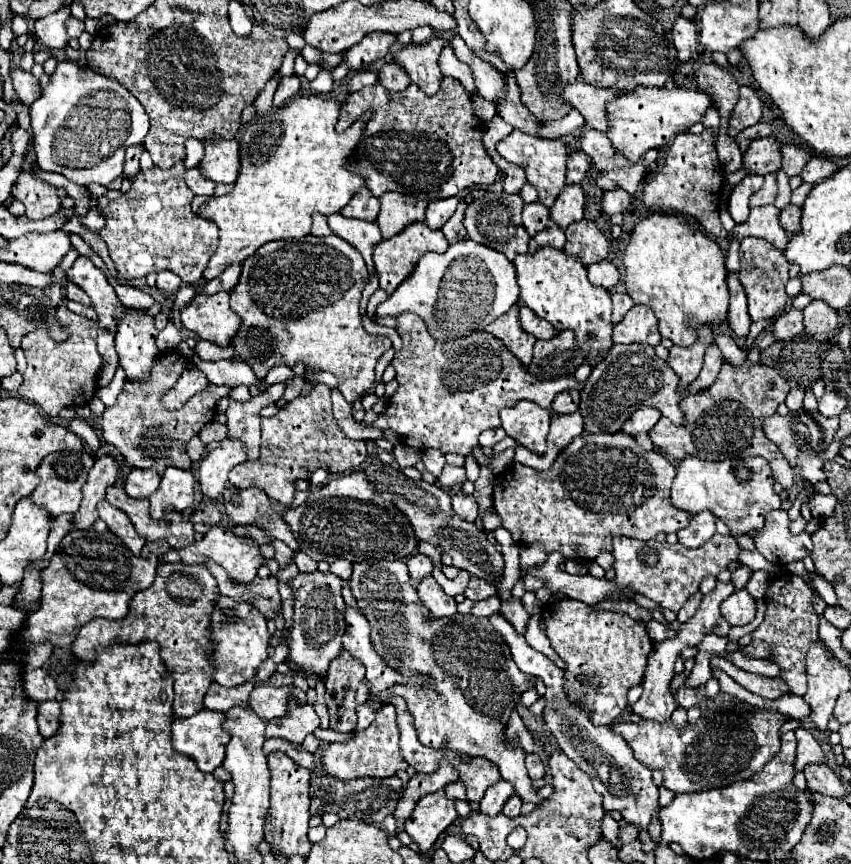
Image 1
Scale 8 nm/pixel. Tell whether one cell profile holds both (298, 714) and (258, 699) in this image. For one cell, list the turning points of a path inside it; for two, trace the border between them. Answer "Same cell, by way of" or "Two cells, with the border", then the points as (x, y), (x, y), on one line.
Two cells, with the border (267, 722), (276, 719), (276, 717), (286, 715), (289, 696), (295, 696), (298, 703), (307, 703)

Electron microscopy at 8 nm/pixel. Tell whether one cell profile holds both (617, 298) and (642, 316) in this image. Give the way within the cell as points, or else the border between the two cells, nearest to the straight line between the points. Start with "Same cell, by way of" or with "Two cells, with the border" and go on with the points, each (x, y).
Two cells, with the border (613, 324), (619, 323), (626, 316), (626, 313), (630, 311), (630, 309), (632, 309), (632, 307), (635, 304)

